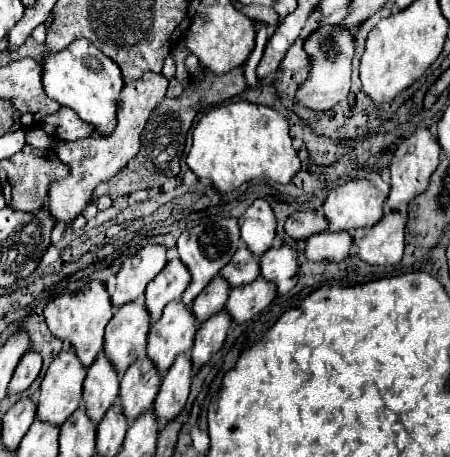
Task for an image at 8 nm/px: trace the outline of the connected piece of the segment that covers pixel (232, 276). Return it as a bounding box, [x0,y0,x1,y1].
[219,246,259,288]

